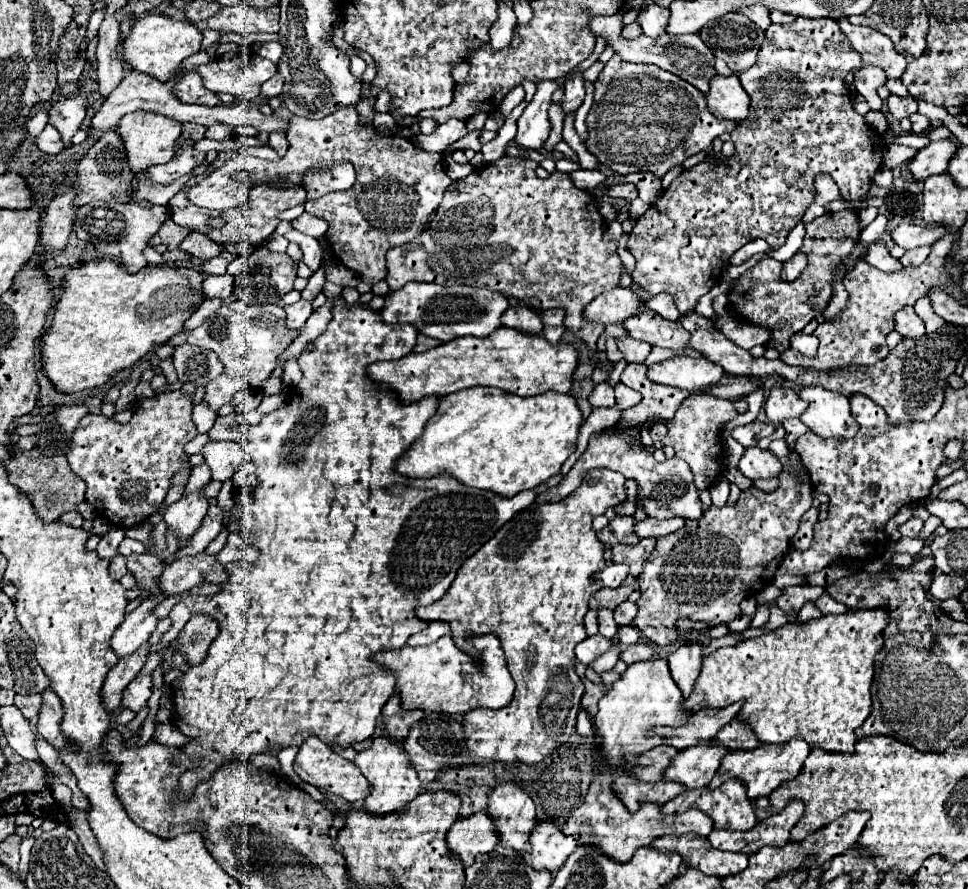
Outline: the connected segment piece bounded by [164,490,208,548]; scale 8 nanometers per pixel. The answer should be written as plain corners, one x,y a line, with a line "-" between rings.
200,490
192,492
190,496
182,496
178,502
168,506
168,510
164,512
164,522
170,530
176,532
178,548
184,548
190,536
200,528
206,510
208,510
208,500
200,496

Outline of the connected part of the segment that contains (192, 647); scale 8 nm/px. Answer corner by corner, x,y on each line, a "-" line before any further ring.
192,614
192,618
182,628
178,636
178,644
174,648
180,650
188,658
186,662
190,666
200,664
208,652
208,646
218,636
218,632
220,632
218,620
206,614

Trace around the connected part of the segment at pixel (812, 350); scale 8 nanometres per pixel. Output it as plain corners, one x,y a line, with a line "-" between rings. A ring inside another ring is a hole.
794,334
790,340
790,346
794,350
798,350
804,356
814,356
818,350
818,338
814,334
806,336
806,334

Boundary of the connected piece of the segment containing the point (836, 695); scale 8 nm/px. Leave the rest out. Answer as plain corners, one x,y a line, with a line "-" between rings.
884,606
874,610
848,610
844,614
828,614
808,622
788,622
758,638
718,648
702,658
700,676
684,704
698,712
702,708
724,708
744,698
740,718
750,722
760,742
782,744
790,738
804,738
810,746
820,746
830,752
854,752
854,732
872,712
870,686
874,676
874,656
884,646
884,628
888,626
888,620
890,612

